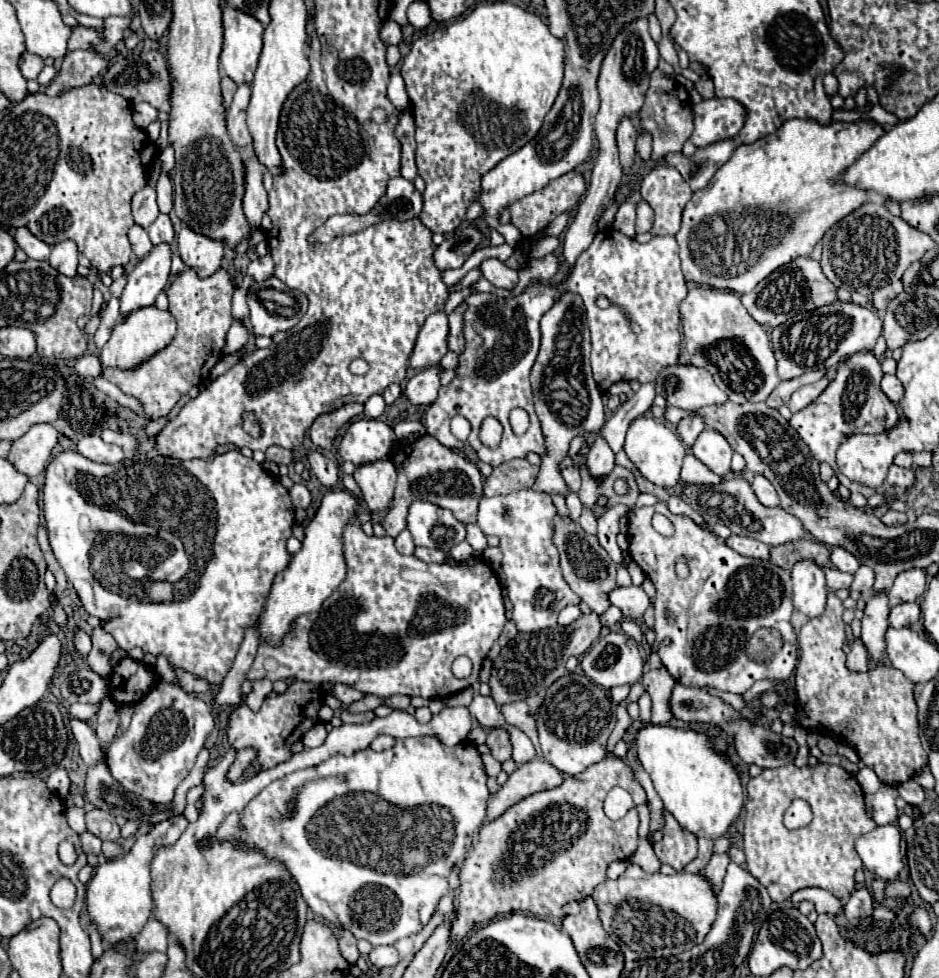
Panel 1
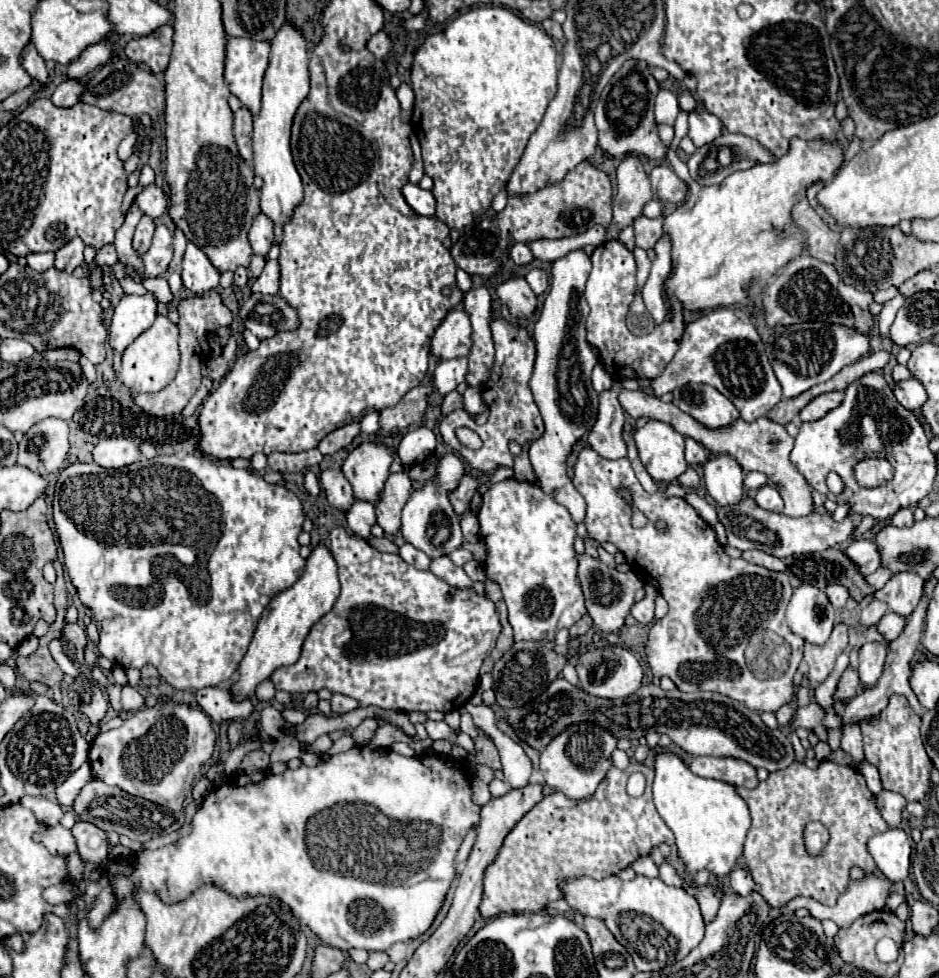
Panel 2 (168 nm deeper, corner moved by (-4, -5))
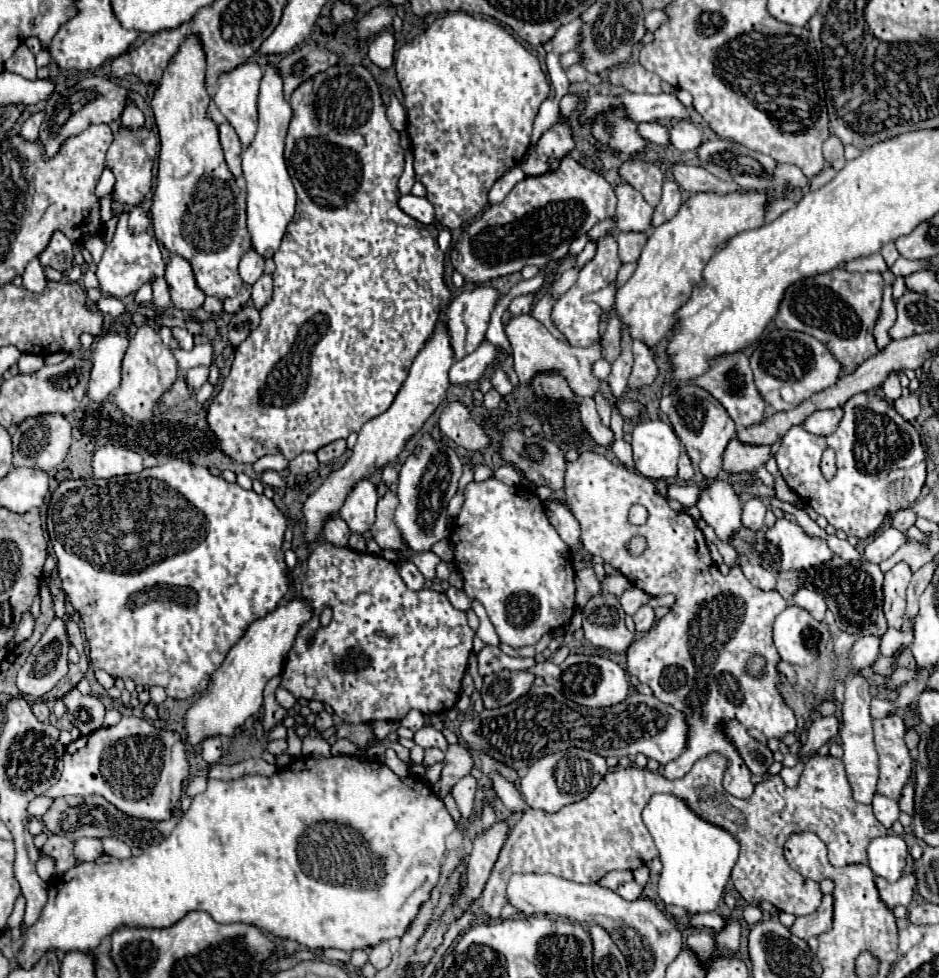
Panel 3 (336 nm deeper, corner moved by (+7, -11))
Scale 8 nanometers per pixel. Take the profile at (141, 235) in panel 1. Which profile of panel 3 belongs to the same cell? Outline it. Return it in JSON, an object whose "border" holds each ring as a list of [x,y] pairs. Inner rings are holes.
{"border":[[[134,207],[134,209],[130,211],[128,229],[130,229],[134,235],[138,235],[138,233],[144,233],[148,227],[150,227],[150,219],[148,219],[148,215],[144,213],[144,209],[142,209],[142,207]]]}

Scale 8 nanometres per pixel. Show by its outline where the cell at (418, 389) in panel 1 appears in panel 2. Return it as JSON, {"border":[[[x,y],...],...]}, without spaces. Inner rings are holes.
{"border":[[[467,357],[441,361],[435,369],[435,389],[441,395],[451,393],[459,383],[465,381],[467,375]]]}

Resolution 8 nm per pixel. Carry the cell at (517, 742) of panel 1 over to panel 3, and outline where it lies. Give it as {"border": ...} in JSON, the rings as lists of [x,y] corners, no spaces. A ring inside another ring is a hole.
{"border":[[[492,771],[490,779],[492,779],[492,785],[494,785],[496,795],[502,799],[502,803],[504,803],[510,811],[524,811],[524,809],[526,809],[526,805],[524,805],[524,801],[522,801],[522,795],[520,795],[520,791],[516,789],[516,785],[514,785],[512,781],[508,781],[508,779],[506,779],[502,773],[498,773],[498,771]]]}

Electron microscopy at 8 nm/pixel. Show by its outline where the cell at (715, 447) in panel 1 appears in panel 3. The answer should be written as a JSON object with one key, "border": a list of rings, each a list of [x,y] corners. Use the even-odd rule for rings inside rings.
{"border":[[[714,479],[710,485],[706,485],[696,507],[700,509],[702,519],[722,541],[728,541],[742,525],[742,503],[734,487],[724,479]]]}

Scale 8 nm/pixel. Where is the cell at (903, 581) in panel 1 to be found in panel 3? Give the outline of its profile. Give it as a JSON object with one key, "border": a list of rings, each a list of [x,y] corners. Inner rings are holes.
{"border":[[[896,563],[884,577],[884,615],[889,627],[900,629],[906,609],[906,587],[912,571],[906,563]]]}

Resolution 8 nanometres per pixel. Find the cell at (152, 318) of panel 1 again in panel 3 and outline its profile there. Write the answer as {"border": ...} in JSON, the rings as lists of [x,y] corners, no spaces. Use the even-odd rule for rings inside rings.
{"border":[[[142,325],[130,339],[130,347],[126,349],[126,355],[122,359],[122,383],[118,387],[118,393],[114,395],[114,401],[128,417],[138,421],[148,421],[154,417],[154,407],[158,397],[174,383],[176,375],[178,375],[178,365],[172,351],[162,343],[154,327]]]}

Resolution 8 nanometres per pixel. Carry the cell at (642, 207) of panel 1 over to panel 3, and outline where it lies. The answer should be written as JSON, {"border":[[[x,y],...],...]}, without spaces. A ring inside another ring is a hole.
{"border":[[[634,231],[618,233],[616,241],[618,241],[618,253],[622,263],[634,263],[640,257],[646,239],[648,239],[646,233],[634,233]]]}

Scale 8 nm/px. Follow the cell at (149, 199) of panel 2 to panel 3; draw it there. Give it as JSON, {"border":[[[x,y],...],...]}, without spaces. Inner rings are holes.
{"border":[[[124,127],[118,129],[114,143],[110,145],[110,149],[106,153],[106,167],[110,167],[116,177],[112,199],[116,199],[120,203],[128,203],[128,205],[140,205],[146,199],[146,195],[152,187],[152,165],[154,165],[156,149],[158,149],[158,139],[152,131],[148,131],[148,129],[128,131]]]}

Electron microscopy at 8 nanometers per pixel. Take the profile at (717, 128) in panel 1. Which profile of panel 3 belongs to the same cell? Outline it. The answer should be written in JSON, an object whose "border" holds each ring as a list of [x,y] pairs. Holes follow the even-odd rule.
{"border":[[[676,121],[670,129],[670,143],[678,151],[698,149],[702,143],[702,129],[692,121]]]}

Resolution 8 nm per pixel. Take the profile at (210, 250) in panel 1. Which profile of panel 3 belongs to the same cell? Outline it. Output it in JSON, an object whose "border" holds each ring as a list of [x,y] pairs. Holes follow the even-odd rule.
{"border":[[[172,255],[166,265],[166,283],[170,287],[170,299],[180,311],[194,311],[204,303],[206,295],[198,287],[192,267],[184,257]]]}

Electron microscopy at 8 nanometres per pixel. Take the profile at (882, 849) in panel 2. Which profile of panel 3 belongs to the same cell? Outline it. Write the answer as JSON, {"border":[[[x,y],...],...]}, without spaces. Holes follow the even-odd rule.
{"border":[[[896,833],[878,837],[868,845],[870,869],[874,871],[874,875],[884,877],[890,883],[900,879],[900,875],[906,867],[906,857],[908,857],[908,847],[906,847],[904,839]]]}

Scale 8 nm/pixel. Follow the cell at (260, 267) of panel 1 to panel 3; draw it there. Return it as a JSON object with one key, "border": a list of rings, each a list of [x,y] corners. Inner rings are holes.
{"border":[[[264,273],[254,285],[252,285],[252,303],[254,307],[262,309],[272,299],[272,277]]]}

